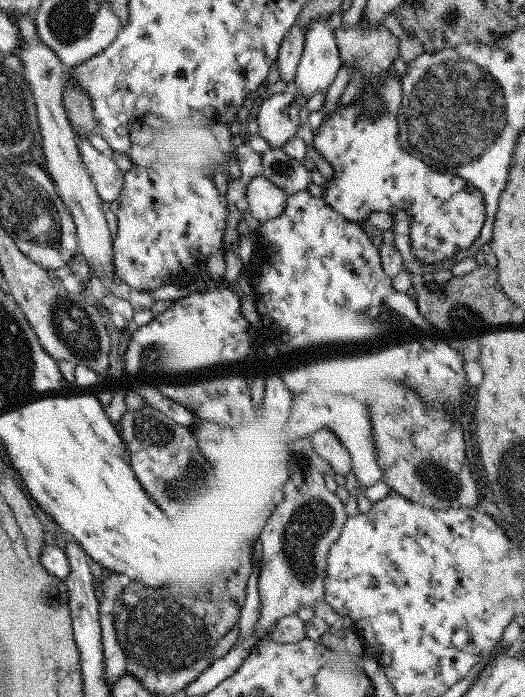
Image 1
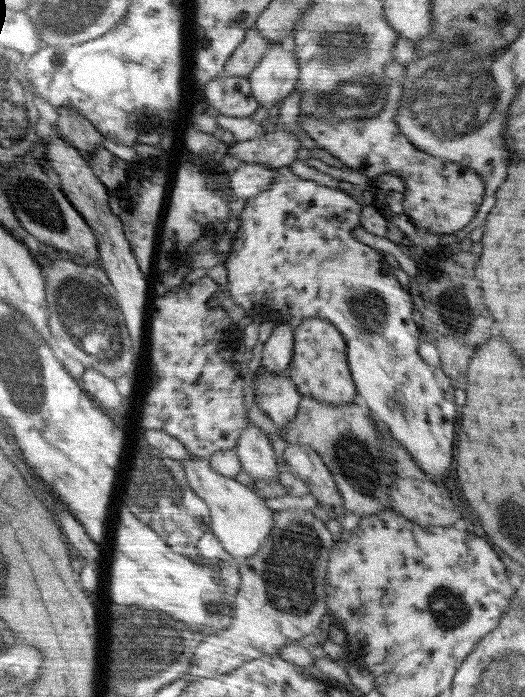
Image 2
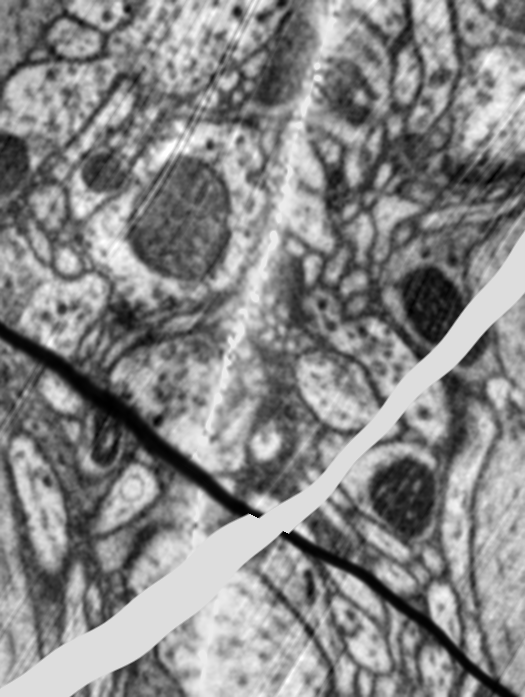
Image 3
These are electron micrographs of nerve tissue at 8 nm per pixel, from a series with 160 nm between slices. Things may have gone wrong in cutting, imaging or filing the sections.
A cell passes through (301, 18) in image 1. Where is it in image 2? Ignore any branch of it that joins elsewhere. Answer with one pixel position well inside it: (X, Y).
(277, 22)

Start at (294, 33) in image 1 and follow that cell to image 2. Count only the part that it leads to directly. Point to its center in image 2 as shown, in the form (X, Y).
(248, 55)

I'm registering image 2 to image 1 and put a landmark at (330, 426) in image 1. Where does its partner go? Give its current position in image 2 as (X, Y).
(317, 436)

